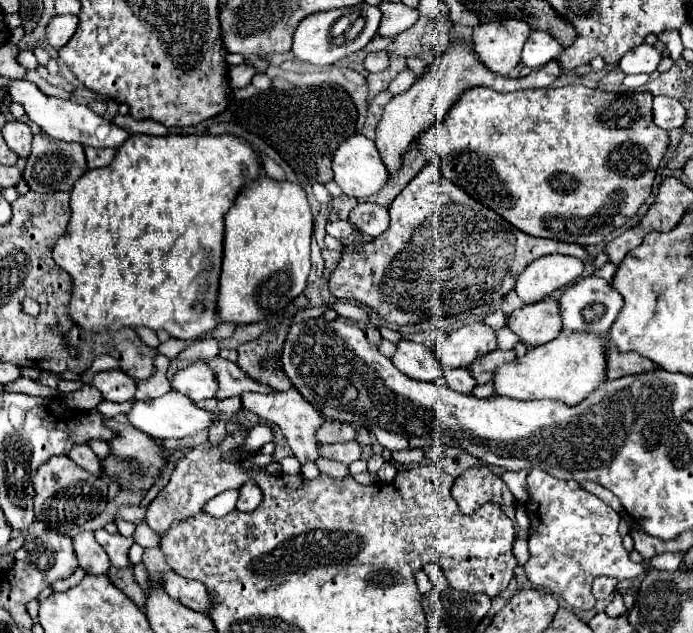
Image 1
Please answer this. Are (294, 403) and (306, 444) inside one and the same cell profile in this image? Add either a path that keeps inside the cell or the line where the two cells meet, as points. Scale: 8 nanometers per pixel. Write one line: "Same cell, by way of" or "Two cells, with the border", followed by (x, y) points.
Same cell, by way of (301, 423)

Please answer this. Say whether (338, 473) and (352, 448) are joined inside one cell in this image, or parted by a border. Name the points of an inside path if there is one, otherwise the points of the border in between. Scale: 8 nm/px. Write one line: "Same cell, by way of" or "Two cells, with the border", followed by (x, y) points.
Two cells, with the border (319, 456), (322, 458), (327, 458), (328, 460), (337, 460), (338, 462), (342, 462), (348, 466)

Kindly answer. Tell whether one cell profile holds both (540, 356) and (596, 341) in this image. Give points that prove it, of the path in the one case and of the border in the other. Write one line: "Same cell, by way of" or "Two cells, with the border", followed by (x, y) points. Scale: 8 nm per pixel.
Same cell, by way of (567, 351)

